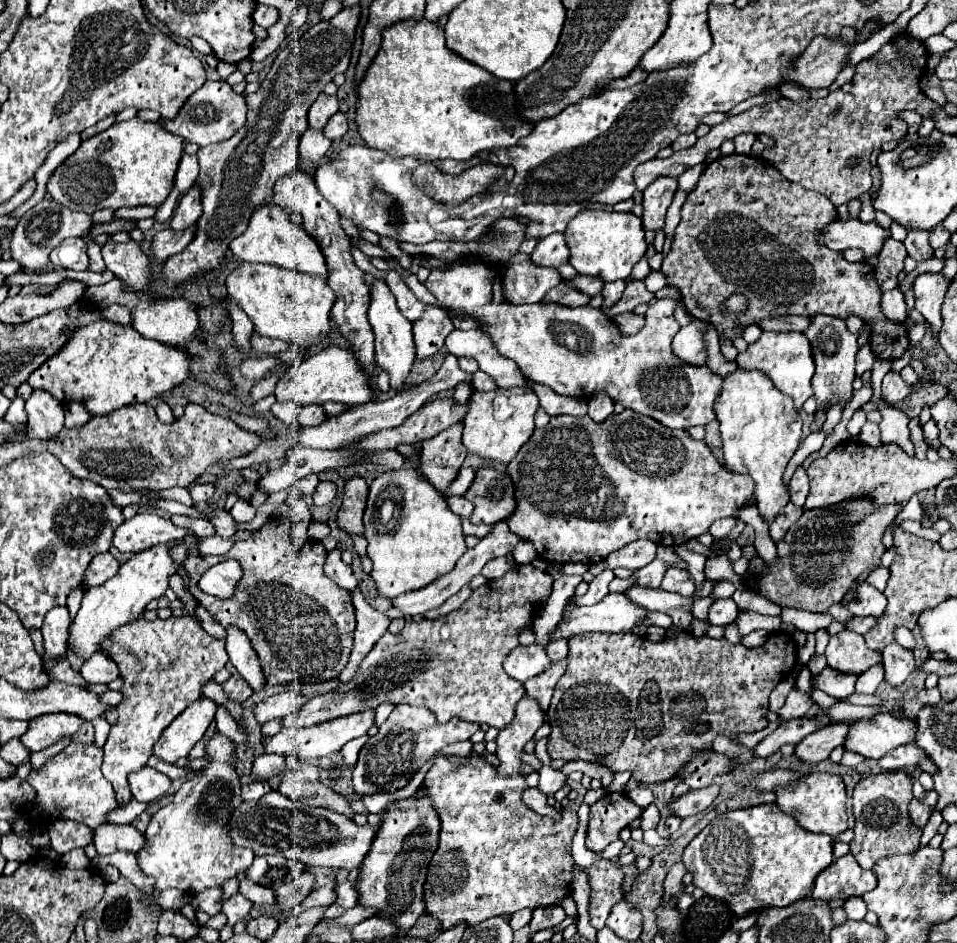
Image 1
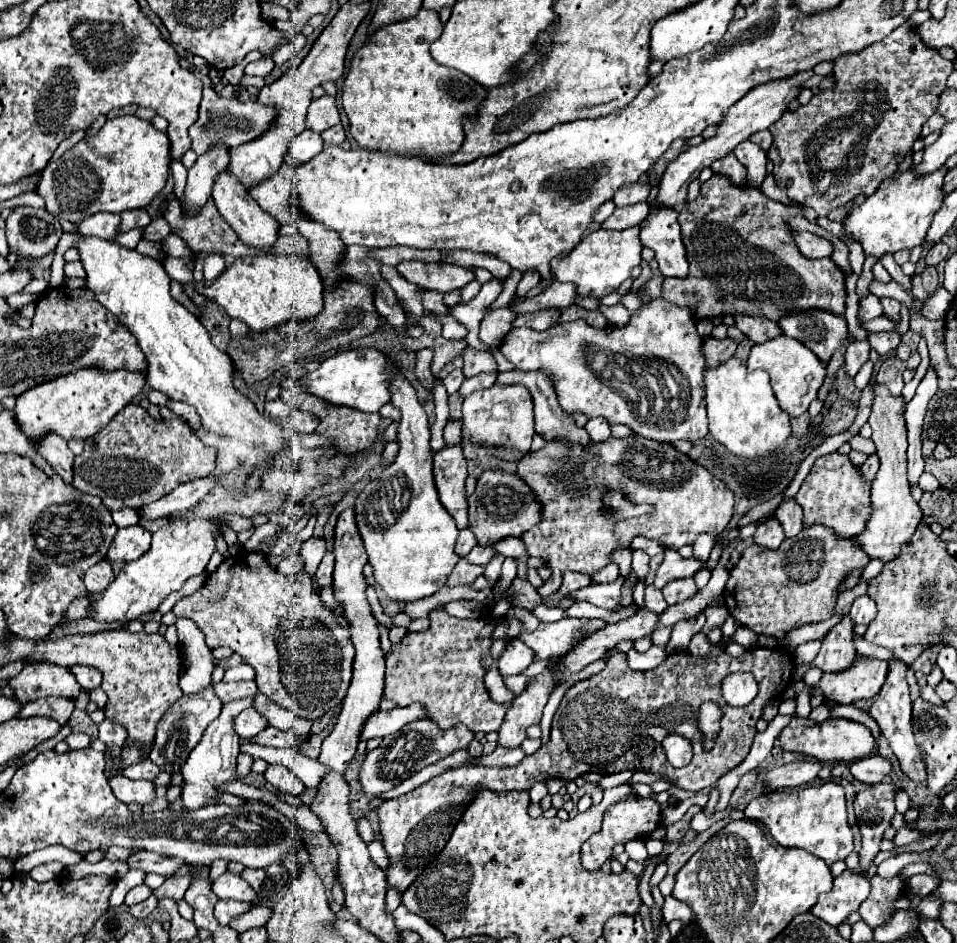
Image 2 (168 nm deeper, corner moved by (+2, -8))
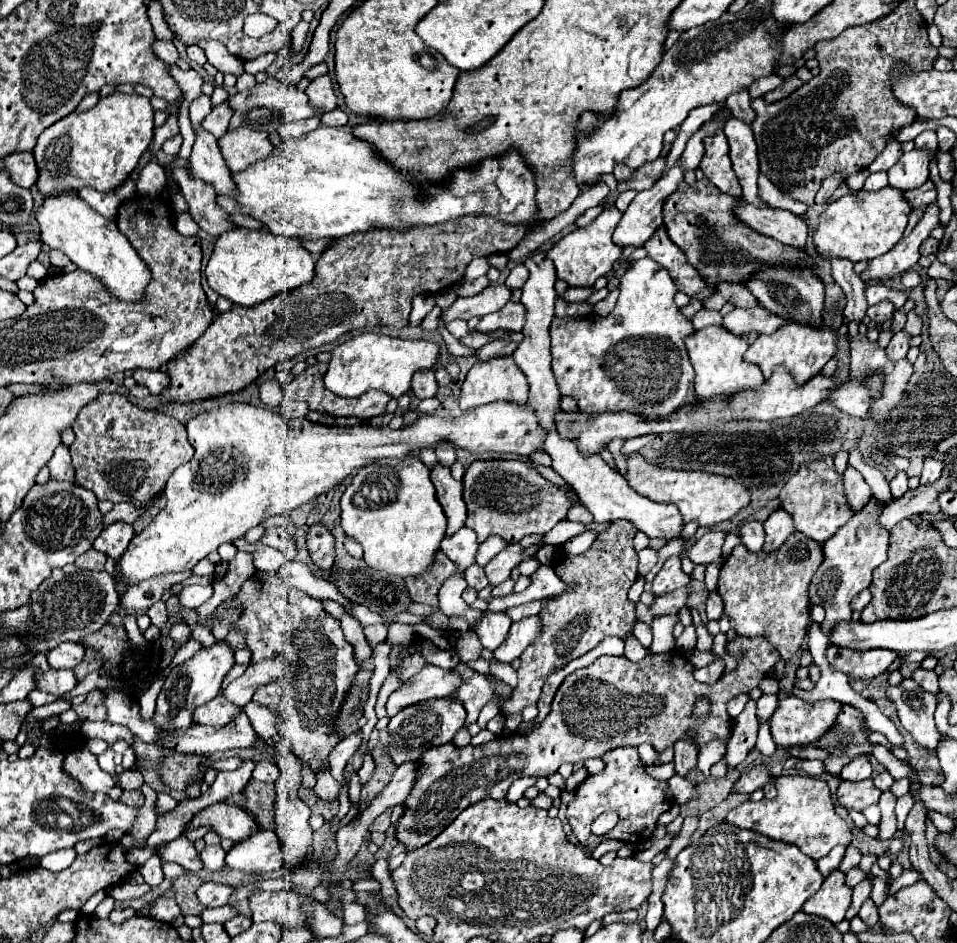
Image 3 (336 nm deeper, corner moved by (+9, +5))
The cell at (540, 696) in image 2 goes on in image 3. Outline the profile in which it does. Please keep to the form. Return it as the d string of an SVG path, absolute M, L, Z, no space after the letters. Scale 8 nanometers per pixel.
M612 522L604 532L598 534L596 542L578 556L566 554L560 546L554 552L554 562L560 562L558 566L554 566L554 572L564 580L564 584L570 586L568 592L562 592L560 596L548 598L538 614L540 622L542 622L542 630L540 636L524 650L524 654L520 656L520 670L518 670L518 688L512 692L512 698L504 704L504 712L506 714L514 714L514 712L522 712L524 706L536 704L540 690L544 686L544 680L560 670L562 666L566 666L570 660L584 656L588 650L592 650L600 640L604 640L606 636L618 636L622 640L626 640L632 632L634 632L634 624L636 624L636 612L634 612L634 604L628 600L628 590L630 586L636 582L638 578L638 554L632 546L632 538L636 534L636 528L632 526L632 522Z

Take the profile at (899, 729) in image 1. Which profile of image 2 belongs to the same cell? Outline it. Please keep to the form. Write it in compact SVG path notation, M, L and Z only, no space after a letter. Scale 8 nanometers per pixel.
M793 717L791 723L779 733L779 745L781 745L783 751L803 753L803 755L815 757L815 759L819 759L823 763L829 763L829 761L855 763L855 761L861 761L861 759L875 753L877 739L873 737L873 733L865 725L861 725L857 721L827 719L823 723L815 723L811 719Z

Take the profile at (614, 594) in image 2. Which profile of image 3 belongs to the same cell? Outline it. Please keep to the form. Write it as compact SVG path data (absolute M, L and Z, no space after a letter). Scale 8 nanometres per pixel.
M540 564L538 570L530 576L530 586L520 592L520 594L508 594L504 598L492 598L492 586L486 586L484 590L478 591L478 598L488 600L488 610L506 610L518 604L526 604L532 600L542 600L542 598L550 598L556 594L562 594L566 588L566 584L556 576L552 566L544 566Z

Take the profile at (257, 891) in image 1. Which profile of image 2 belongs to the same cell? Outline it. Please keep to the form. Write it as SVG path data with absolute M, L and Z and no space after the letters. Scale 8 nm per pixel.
M223 873L215 883L213 891L219 899L237 899L237 901L249 901L253 903L257 899L257 893L251 891L251 887L239 877L231 873Z

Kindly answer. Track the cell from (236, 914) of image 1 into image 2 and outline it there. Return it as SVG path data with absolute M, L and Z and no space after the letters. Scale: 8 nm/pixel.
M219 901L215 905L215 917L221 925L229 925L235 917L247 913L253 905L251 903L243 903L243 901Z

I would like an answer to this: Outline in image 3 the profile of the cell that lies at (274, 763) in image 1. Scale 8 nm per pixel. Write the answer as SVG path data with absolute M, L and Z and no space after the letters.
M258 762L254 772L252 772L252 778L258 780L258 782L276 782L276 764L270 764L270 762Z

